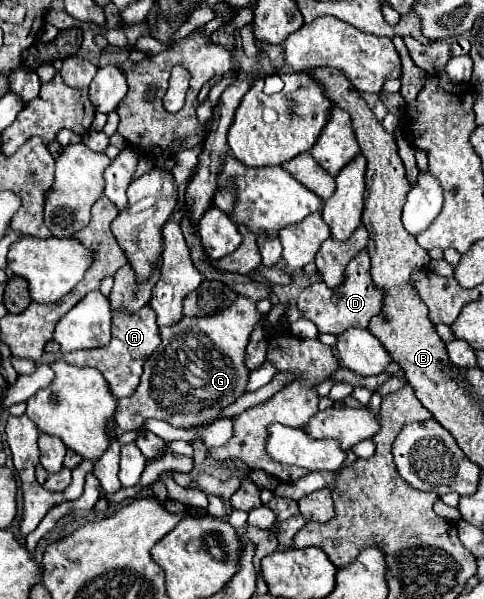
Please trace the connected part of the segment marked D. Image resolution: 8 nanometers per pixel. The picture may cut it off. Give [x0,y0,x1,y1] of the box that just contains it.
[298,249,382,335]

